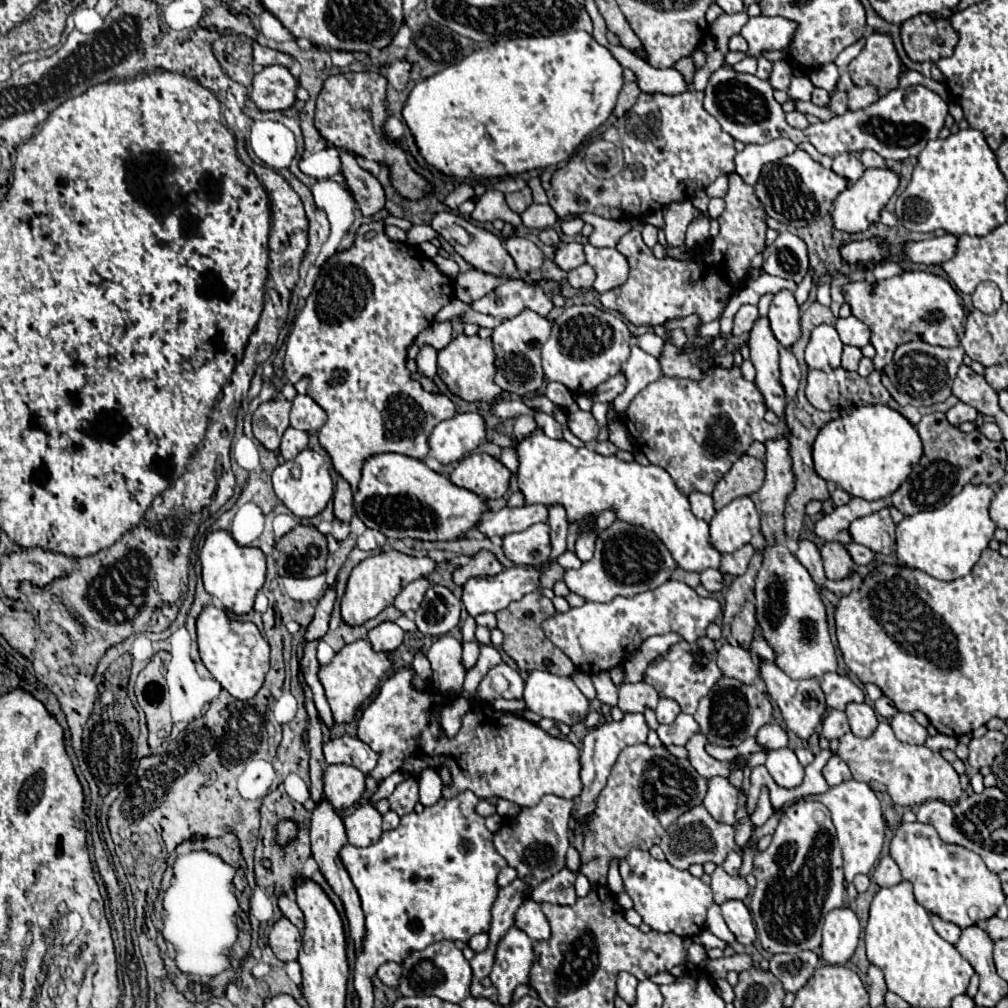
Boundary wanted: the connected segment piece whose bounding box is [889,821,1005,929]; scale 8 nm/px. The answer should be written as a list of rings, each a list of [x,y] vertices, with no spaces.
[[[917,821],[901,823],[889,843],[889,849],[903,873],[903,879],[913,883],[917,903],[943,921],[965,929],[975,925],[979,919],[993,917],[1005,901],[999,875],[989,871],[977,853],[961,845],[941,841],[933,825],[923,825]]]

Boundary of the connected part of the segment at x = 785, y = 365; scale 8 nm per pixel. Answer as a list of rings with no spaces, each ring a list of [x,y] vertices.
[[[781,349],[779,353],[781,353],[781,383],[785,387],[787,397],[793,399],[797,393],[797,387],[799,387],[801,371],[799,371],[795,355],[789,349]]]

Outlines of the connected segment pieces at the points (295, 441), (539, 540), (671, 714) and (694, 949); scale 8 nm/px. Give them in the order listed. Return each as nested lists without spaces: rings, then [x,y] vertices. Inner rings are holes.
[[[287,427],[287,431],[283,433],[283,439],[281,439],[281,455],[285,459],[293,459],[297,457],[299,451],[303,451],[309,443],[309,437],[305,431],[299,431],[299,429],[293,429],[293,427]]]
[[[537,523],[521,533],[503,537],[505,555],[517,565],[539,565],[549,559],[549,525]]]
[[[663,697],[663,699],[659,701],[657,709],[655,709],[657,721],[659,721],[659,723],[673,723],[675,717],[679,715],[679,711],[681,711],[681,709],[679,709],[679,705],[677,705],[673,699]]]
[[[693,943],[693,945],[689,947],[689,953],[687,953],[687,961],[691,961],[691,963],[699,965],[703,959],[707,959],[707,951],[705,951],[701,945]]]

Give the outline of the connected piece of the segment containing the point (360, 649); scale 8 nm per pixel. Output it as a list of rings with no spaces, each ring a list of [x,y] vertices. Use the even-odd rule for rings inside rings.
[[[361,639],[361,641],[353,641],[345,645],[345,649],[335,653],[329,665],[319,669],[319,679],[325,687],[325,695],[327,695],[327,701],[331,705],[331,711],[337,723],[349,723],[355,717],[357,709],[373,695],[383,675],[393,667],[393,661],[389,655],[391,653],[373,651],[369,641]]]

